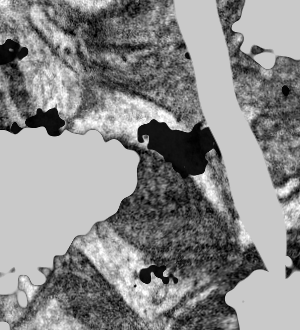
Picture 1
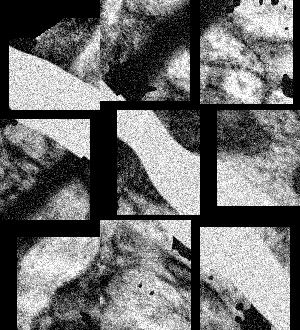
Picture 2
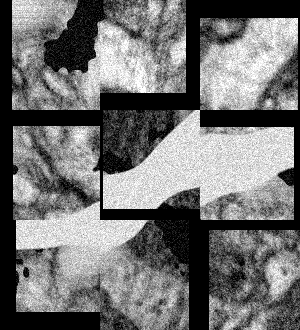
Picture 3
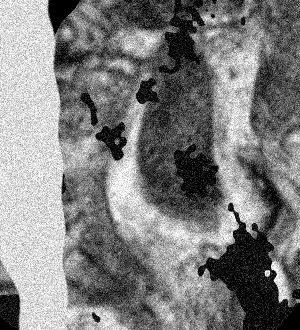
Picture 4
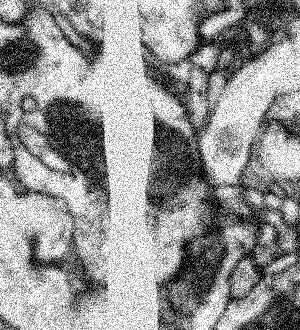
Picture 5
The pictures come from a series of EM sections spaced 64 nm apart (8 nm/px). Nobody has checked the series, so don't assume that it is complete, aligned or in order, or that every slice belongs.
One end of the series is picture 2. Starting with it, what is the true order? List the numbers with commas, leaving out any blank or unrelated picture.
2, 5, 3, 4, 1

